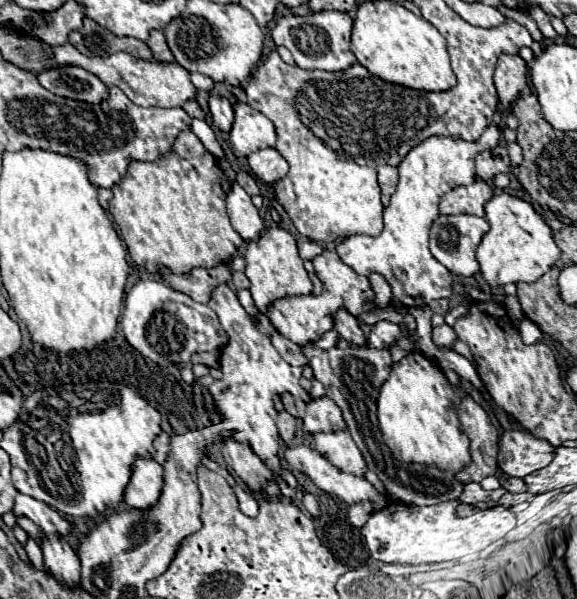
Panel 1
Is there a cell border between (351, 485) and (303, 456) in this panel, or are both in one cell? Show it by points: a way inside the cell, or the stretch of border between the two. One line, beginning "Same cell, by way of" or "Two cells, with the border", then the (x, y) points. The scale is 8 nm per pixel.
Same cell, by way of (331, 472)

